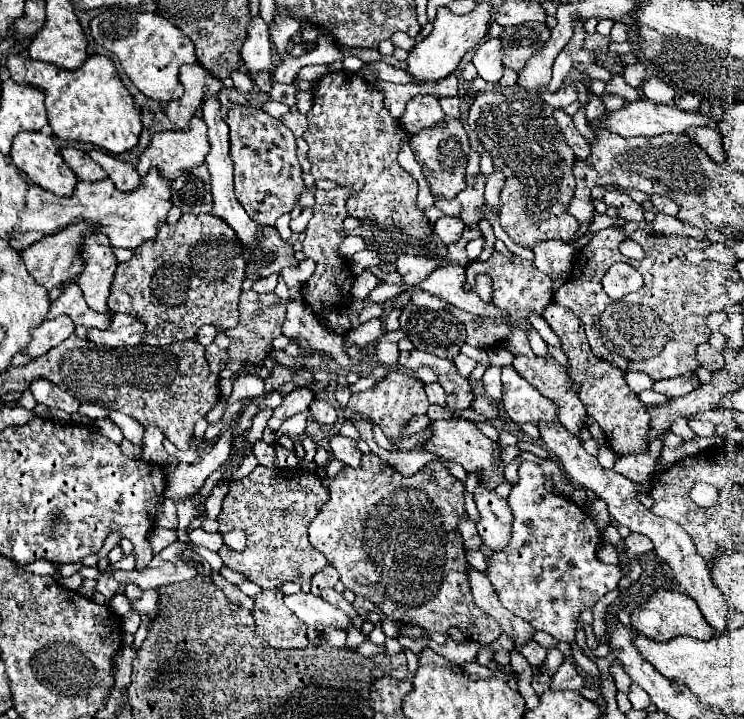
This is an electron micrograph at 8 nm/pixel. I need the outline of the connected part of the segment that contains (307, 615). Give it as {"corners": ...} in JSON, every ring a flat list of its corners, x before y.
{"corners":[[298,592,294,596,286,596,284,604,306,624,306,626,314,626,318,630,322,628,348,628,350,626,350,618,334,608,332,604,328,604,326,600,314,596,314,594,304,594]]}

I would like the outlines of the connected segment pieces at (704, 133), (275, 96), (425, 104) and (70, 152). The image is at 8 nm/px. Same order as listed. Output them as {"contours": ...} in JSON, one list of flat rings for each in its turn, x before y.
{"contours":[[[696,126,688,130,688,136,694,138,716,164,724,164,724,148,722,148,722,140,720,134,714,126]],[[274,84,274,88,272,88,272,92,270,92,270,98,272,100,278,100,278,102,282,102,282,104,286,104,286,106,290,106,290,108,294,108,296,106,296,94,298,94,300,90,296,88,296,84]],[[414,96,406,104,402,128,410,134,416,134,426,126,438,124,442,118,444,118,444,112,442,112,436,96]],[[62,148,60,150,64,162,74,170,74,174,78,176,78,180,104,180,106,172,102,170,102,166,98,166,86,152,76,150,76,148]]]}

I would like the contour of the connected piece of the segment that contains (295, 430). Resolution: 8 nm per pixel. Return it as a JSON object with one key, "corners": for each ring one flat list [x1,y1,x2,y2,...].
{"corners":[[307,410,306,412,295,414,294,416,286,419,280,429,274,433,275,439,279,439,283,435,302,435,305,431,309,414,310,412]]}

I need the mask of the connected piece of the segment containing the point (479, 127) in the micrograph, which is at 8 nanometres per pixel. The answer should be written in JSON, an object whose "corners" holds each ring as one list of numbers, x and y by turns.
{"corners":[[496,88,486,90,476,96,474,104,470,106,468,114,468,126,480,140,482,148,490,154,494,168,504,174,504,188,500,192,500,224,504,232,520,246,532,248,542,238,556,238,562,242,572,242,574,234,580,228,580,222,568,214,568,204,574,196,576,182,574,182,574,152,566,144,558,124,554,122,554,106,546,104,542,100,542,94,546,90,526,90,526,88]]}

